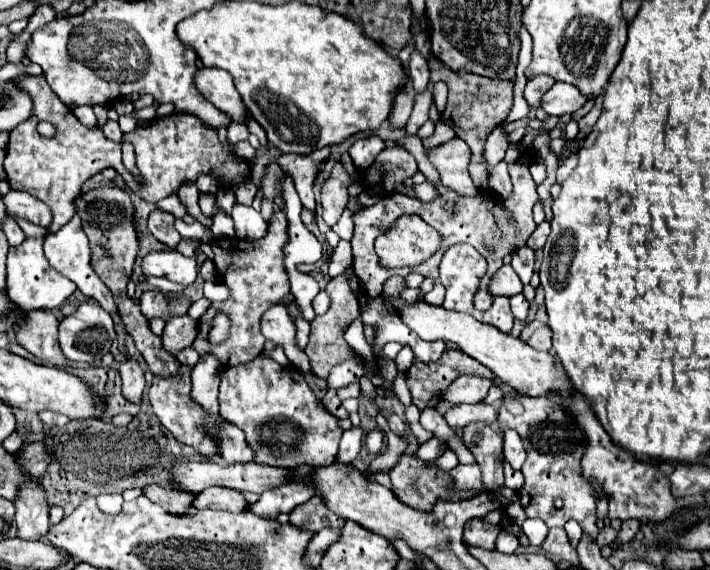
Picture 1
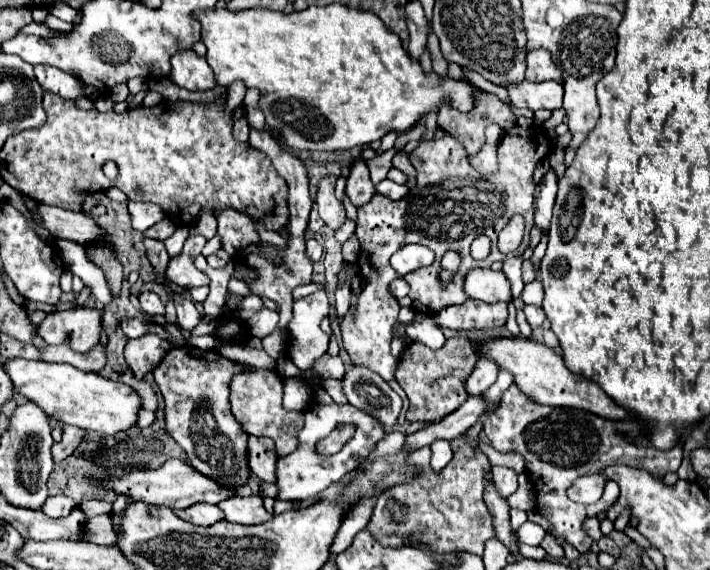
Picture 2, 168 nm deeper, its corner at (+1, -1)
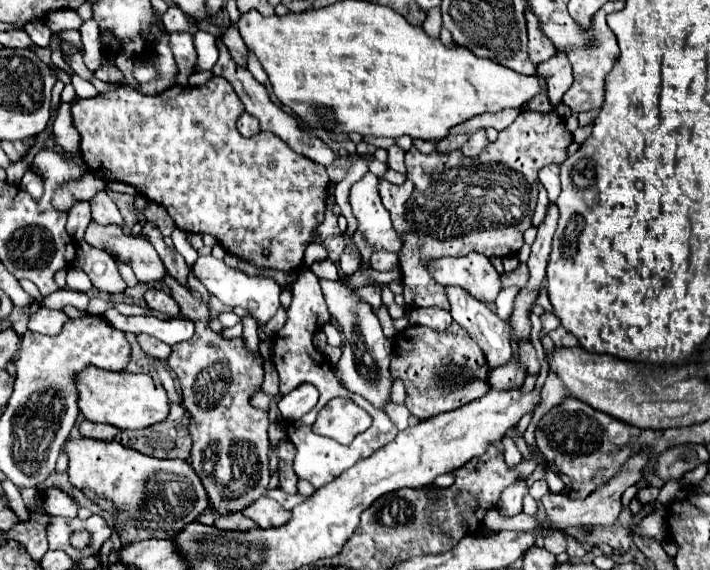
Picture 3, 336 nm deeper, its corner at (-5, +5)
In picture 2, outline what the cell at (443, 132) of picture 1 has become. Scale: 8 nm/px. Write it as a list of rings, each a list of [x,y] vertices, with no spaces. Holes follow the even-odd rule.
[[[512,127],[504,133],[498,145],[498,161],[500,173],[484,179],[476,173],[476,169],[468,163],[468,155],[464,145],[452,135],[444,135],[442,139],[422,141],[412,153],[412,165],[416,167],[416,189],[410,191],[410,197],[400,201],[390,201],[376,193],[364,207],[358,209],[358,227],[356,237],[360,241],[358,255],[358,273],[366,281],[360,299],[358,311],[368,313],[368,287],[388,287],[396,277],[396,271],[390,265],[390,257],[404,245],[418,243],[426,245],[436,253],[436,259],[430,267],[416,269],[406,275],[410,283],[410,297],[416,303],[418,313],[438,313],[444,305],[463,304],[470,299],[464,292],[464,278],[469,269],[489,268],[494,261],[504,261],[508,255],[498,251],[496,233],[508,223],[508,219],[516,213],[526,219],[526,233],[522,241],[522,253],[530,245],[530,229],[534,227],[534,189],[532,181],[534,169],[538,161],[542,161],[552,149],[550,139],[538,127],[522,129]],[[476,235],[488,235],[494,243],[494,253],[484,260],[472,259],[470,243]],[[450,249],[456,249],[461,255],[461,266],[456,272],[454,285],[448,291],[442,291],[436,285],[436,273],[440,271],[440,257]]]

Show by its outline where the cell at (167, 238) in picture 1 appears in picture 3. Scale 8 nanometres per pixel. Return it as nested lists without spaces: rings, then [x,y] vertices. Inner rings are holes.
[[[164,279],[164,283],[172,289],[172,297],[180,305],[180,311],[194,323],[194,335],[186,343],[178,343],[172,347],[172,353],[168,357],[168,367],[176,373],[182,387],[182,403],[184,409],[192,413],[190,421],[190,433],[192,433],[192,469],[198,473],[206,495],[208,495],[208,507],[218,515],[230,515],[238,513],[252,503],[256,503],[268,487],[270,471],[268,471],[268,413],[264,409],[252,407],[250,399],[258,391],[258,387],[264,381],[264,369],[262,363],[250,355],[242,343],[242,339],[224,339],[220,333],[214,333],[210,325],[210,309],[208,303],[198,299],[194,293],[190,293],[190,287],[178,285],[174,279]]]

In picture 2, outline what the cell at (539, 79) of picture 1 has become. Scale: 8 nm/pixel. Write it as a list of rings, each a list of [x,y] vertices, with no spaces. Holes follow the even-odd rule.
[[[532,51],[528,53],[526,61],[528,61],[526,81],[548,81],[548,79],[562,81],[562,73],[560,69],[556,69],[548,51]]]

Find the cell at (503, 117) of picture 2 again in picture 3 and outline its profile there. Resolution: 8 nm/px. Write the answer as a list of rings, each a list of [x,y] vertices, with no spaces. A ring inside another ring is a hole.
[[[456,135],[454,139],[444,139],[436,145],[436,151],[438,153],[450,153],[450,151],[456,151],[460,149],[464,143],[468,141],[468,135]]]

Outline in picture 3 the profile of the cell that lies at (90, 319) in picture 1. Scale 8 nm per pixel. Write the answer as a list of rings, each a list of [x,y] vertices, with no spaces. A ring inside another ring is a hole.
[[[40,307],[36,313],[30,315],[28,321],[28,329],[36,331],[36,333],[46,333],[46,335],[56,335],[62,325],[66,323],[66,313],[64,311],[54,311],[54,309],[46,309]]]

